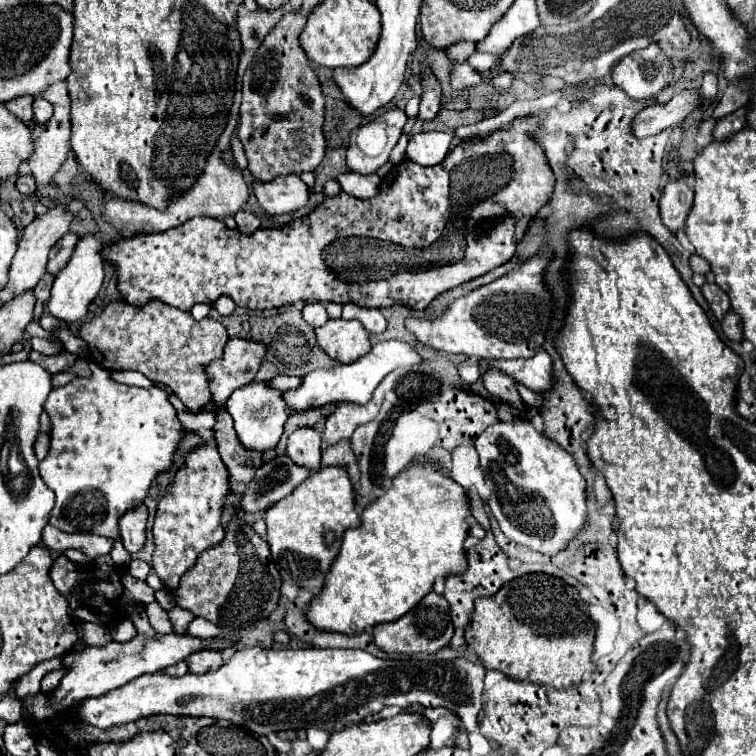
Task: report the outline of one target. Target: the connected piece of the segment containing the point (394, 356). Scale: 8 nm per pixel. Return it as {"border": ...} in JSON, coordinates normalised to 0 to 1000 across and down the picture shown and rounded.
{"border":[[[505,451],[489,462],[487,470],[474,475],[471,480],[463,483],[444,483],[439,488],[421,488],[413,491],[402,499],[402,507],[392,517],[378,517],[376,528],[384,538],[384,544],[397,544],[397,541],[413,541],[413,538],[426,538],[431,533],[450,533],[450,530],[463,530],[463,533],[487,533],[495,515],[500,507],[521,488],[526,485],[540,485],[556,480],[558,472],[550,467],[548,459],[540,454],[529,451]]]}

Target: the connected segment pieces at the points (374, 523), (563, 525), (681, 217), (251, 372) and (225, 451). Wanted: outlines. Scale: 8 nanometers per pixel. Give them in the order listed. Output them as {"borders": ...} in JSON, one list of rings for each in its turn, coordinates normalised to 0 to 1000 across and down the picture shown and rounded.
{"borders":[[[[548,615],[524,628],[519,644],[481,673],[476,684],[479,694],[455,705],[450,731],[429,763],[423,787],[402,806],[407,824],[413,824],[421,835],[479,840],[487,829],[516,824],[537,813],[571,779],[579,761],[587,763],[614,755],[616,731],[611,716],[619,708],[619,681],[622,673],[614,647],[574,618]]],[[[688,552],[648,562],[635,575],[635,581],[630,581],[630,597],[635,604],[643,642],[648,644],[646,668],[664,705],[675,716],[696,721],[714,731],[735,731],[746,726],[746,718],[751,718],[751,713],[757,713],[757,708],[762,708],[762,702],[775,689],[775,636],[767,628],[757,602],[728,578],[709,570],[701,557]]],[[[899,231],[897,237],[886,237],[881,242],[870,271],[873,271],[876,295],[884,298],[886,306],[897,306],[907,298],[907,287],[915,274],[915,263],[918,263],[918,253],[913,247],[910,231]]],[[[304,448],[296,459],[296,475],[272,485],[275,501],[280,507],[280,522],[286,536],[296,536],[296,528],[339,499],[347,475],[352,470],[352,456],[333,448]]],[[[296,541],[288,544],[288,560],[283,562],[283,578],[288,586],[288,599],[310,634],[307,647],[312,655],[317,655],[317,649],[323,649],[323,639],[328,639],[339,618],[344,618],[347,599],[336,594],[325,594],[315,583],[315,575],[307,565],[307,552]]]]}

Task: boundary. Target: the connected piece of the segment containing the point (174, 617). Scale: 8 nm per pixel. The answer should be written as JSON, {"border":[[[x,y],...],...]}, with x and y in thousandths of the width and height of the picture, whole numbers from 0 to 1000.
{"border":[[[230,803],[230,806],[225,806],[225,808],[222,808],[222,816],[225,816],[228,827],[230,827],[230,835],[235,835],[235,837],[246,837],[249,824],[257,819],[257,813],[254,813],[251,808],[241,806],[241,803]]]}

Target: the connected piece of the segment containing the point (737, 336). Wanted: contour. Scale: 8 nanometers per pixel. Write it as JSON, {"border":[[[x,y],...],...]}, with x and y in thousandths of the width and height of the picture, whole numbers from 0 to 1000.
{"border":[[[966,411],[958,422],[955,422],[955,438],[963,448],[968,451],[981,451],[981,427],[979,427],[979,417],[974,417],[971,411]]]}

